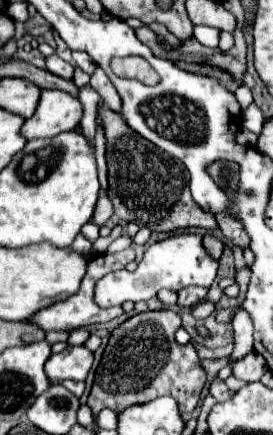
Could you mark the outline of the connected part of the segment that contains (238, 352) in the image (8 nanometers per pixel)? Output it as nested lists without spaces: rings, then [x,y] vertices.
[[[239,308],[232,320],[232,330],[234,335],[234,352],[228,358],[228,366],[220,370],[220,378],[226,380],[232,374],[232,362],[238,358],[244,358],[244,354],[250,354],[253,350],[253,323],[249,314]]]

